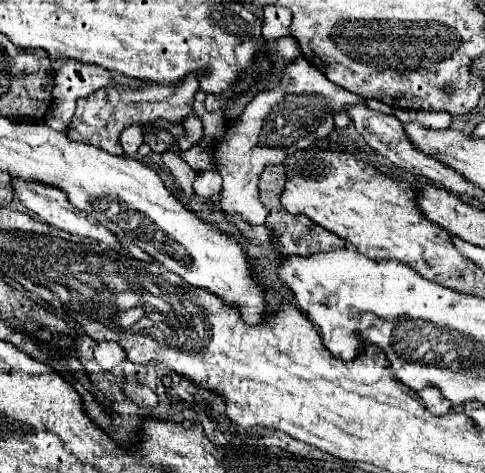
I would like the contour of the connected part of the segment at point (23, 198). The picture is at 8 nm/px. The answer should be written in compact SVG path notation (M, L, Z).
M12 178L12 186L14 186L14 192L16 192L16 198L28 210L36 212L42 222L48 222L48 224L52 224L52 226L56 226L60 230L66 230L66 232L72 232L72 234L78 234L78 236L86 236L86 238L104 242L106 246L126 254L126 250L116 242L116 238L112 236L112 232L108 232L108 228L104 228L98 220L92 220L92 216L88 216L86 212L80 212L78 208L72 208L72 204L64 196L64 192L60 192L58 188L48 188L46 184L32 184L32 182L24 182L24 180L16 180L16 178Z

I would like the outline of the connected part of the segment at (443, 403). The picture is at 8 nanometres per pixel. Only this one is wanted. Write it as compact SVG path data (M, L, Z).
M426 386L418 392L418 396L422 398L422 402L426 404L426 408L436 414L436 416L442 416L442 414L448 414L452 404L442 396L440 388L434 388L434 386Z

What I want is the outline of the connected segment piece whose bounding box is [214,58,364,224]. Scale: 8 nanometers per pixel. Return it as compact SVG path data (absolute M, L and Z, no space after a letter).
M292 60L286 64L280 82L264 92L258 92L246 110L226 124L224 138L214 152L216 168L224 180L220 192L220 208L228 216L240 216L248 224L264 224L268 210L260 204L258 182L264 166L278 164L288 152L310 148L316 140L326 138L332 128L332 112L344 110L348 104L364 102L364 98L332 84L308 60Z

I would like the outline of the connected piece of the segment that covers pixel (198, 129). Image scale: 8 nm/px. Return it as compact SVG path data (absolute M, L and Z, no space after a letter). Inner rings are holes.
M188 116L186 122L184 122L184 128L186 128L186 136L180 140L180 148L188 150L202 140L202 122L192 120L192 116Z

